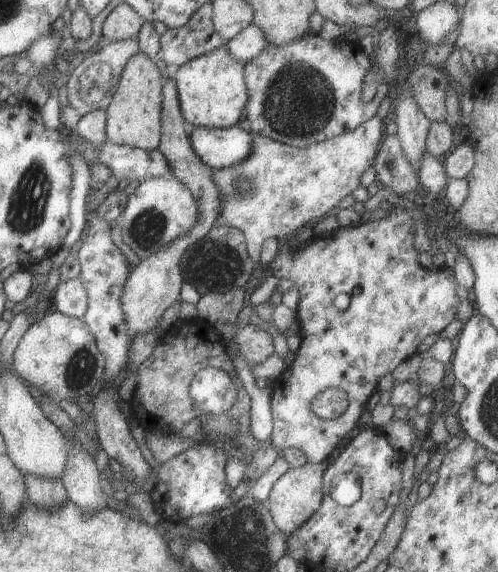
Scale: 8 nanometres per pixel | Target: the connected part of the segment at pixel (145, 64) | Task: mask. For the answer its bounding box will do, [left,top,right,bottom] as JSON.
[105,51,165,150]

